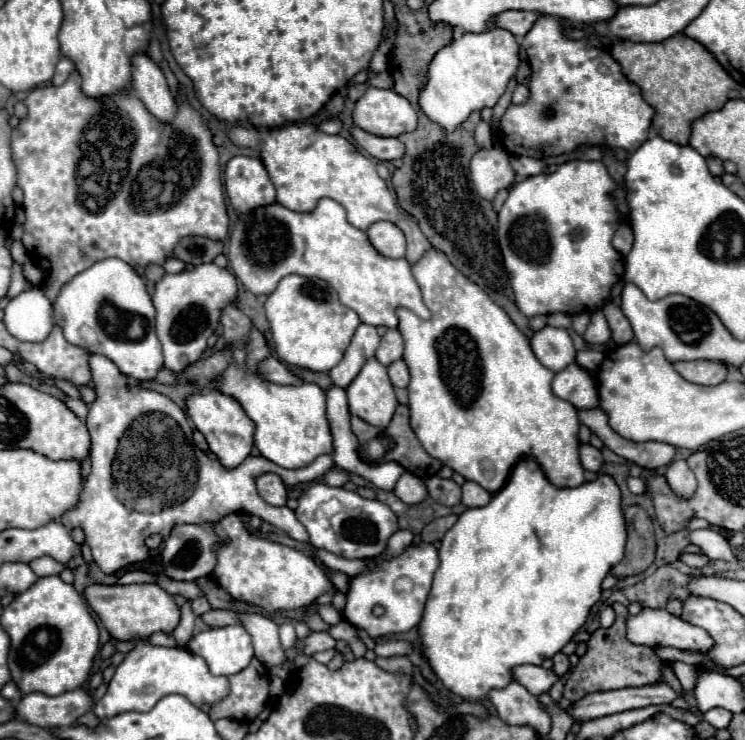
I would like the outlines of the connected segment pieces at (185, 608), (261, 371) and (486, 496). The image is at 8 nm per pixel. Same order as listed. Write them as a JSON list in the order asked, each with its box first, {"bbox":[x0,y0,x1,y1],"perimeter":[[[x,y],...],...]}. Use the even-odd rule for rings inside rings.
[{"bbox":[173,600,195,646],"perimeter":[[[187,600],[181,607],[181,620],[173,635],[179,646],[185,646],[193,637],[193,626],[195,623],[195,614],[191,608],[191,600]]]},{"bbox":[257,356,301,384],"perimeter":[[[275,356],[265,358],[265,360],[259,364],[257,374],[263,376],[263,378],[267,378],[269,382],[275,382],[275,384],[299,384],[299,382],[301,382],[297,376],[293,376],[293,374],[287,370],[287,366],[285,366],[281,360],[277,360]]]},{"bbox":[461,480,491,508],"perimeter":[[[467,480],[467,482],[463,484],[463,498],[461,498],[461,502],[463,502],[465,506],[469,506],[469,508],[485,506],[489,500],[491,500],[491,494],[489,494],[483,486],[479,486],[479,484],[471,482],[471,480]]]}]

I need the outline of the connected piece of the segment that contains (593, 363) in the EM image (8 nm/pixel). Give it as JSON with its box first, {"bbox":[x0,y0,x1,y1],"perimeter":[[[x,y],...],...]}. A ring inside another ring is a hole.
{"bbox":[577,348,603,372],"perimeter":[[[587,348],[587,350],[583,350],[583,352],[577,352],[577,362],[579,362],[583,368],[595,372],[595,370],[601,366],[601,362],[603,362],[603,354],[601,354],[599,350]]]}

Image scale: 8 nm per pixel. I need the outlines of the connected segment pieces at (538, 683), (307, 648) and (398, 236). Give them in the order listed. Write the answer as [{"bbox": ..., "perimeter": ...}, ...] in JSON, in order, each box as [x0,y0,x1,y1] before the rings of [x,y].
[{"bbox":[511,664,557,696],"perimeter":[[[531,664],[515,666],[511,670],[511,676],[515,682],[523,684],[533,696],[549,692],[549,688],[557,682],[557,676],[551,670],[547,670],[543,666],[531,666]]]},{"bbox":[293,632,337,654],"perimeter":[[[311,632],[293,652],[295,654],[315,654],[321,650],[331,650],[335,648],[337,640],[329,632]]]},{"bbox":[367,222,405,258],"perimeter":[[[377,222],[367,228],[367,238],[371,246],[387,258],[403,258],[405,256],[405,236],[391,222]]]}]

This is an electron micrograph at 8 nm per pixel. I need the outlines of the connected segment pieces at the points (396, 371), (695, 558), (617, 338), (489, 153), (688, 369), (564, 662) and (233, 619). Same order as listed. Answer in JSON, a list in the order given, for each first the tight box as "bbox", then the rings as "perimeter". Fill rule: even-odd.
[{"bbox":[387,360,409,388],"perimeter":[[[395,360],[395,364],[389,364],[387,370],[389,370],[389,378],[391,378],[393,386],[407,388],[407,384],[409,384],[409,370],[407,370],[407,364],[403,360]]]},{"bbox":[681,552,711,568],"perimeter":[[[685,552],[685,554],[681,556],[681,560],[683,560],[687,566],[691,566],[691,568],[703,568],[703,566],[711,564],[711,558],[707,558],[705,554],[689,554],[689,552]]]},{"bbox":[601,302,633,344],"perimeter":[[[607,302],[601,312],[605,314],[607,322],[609,322],[609,328],[611,328],[611,338],[615,344],[627,344],[627,342],[633,342],[633,330],[631,330],[631,324],[629,320],[623,316],[621,308],[615,306],[613,302]]]},{"bbox":[469,146,515,200],"perimeter":[[[499,146],[479,150],[471,158],[469,170],[477,194],[485,200],[493,200],[499,190],[509,188],[515,182],[509,154]]]},{"bbox":[675,360,727,384],"perimeter":[[[693,360],[693,362],[677,362],[675,370],[693,384],[719,384],[727,378],[727,366],[713,360]]]},{"bbox":[553,652,569,678],"perimeter":[[[563,652],[555,654],[555,656],[553,656],[553,672],[561,678],[567,670],[569,670],[569,658],[567,658]]]},{"bbox":[203,610,241,628],"perimeter":[[[211,610],[203,614],[205,624],[217,628],[217,626],[229,626],[229,624],[241,624],[241,612],[235,610]]]}]

